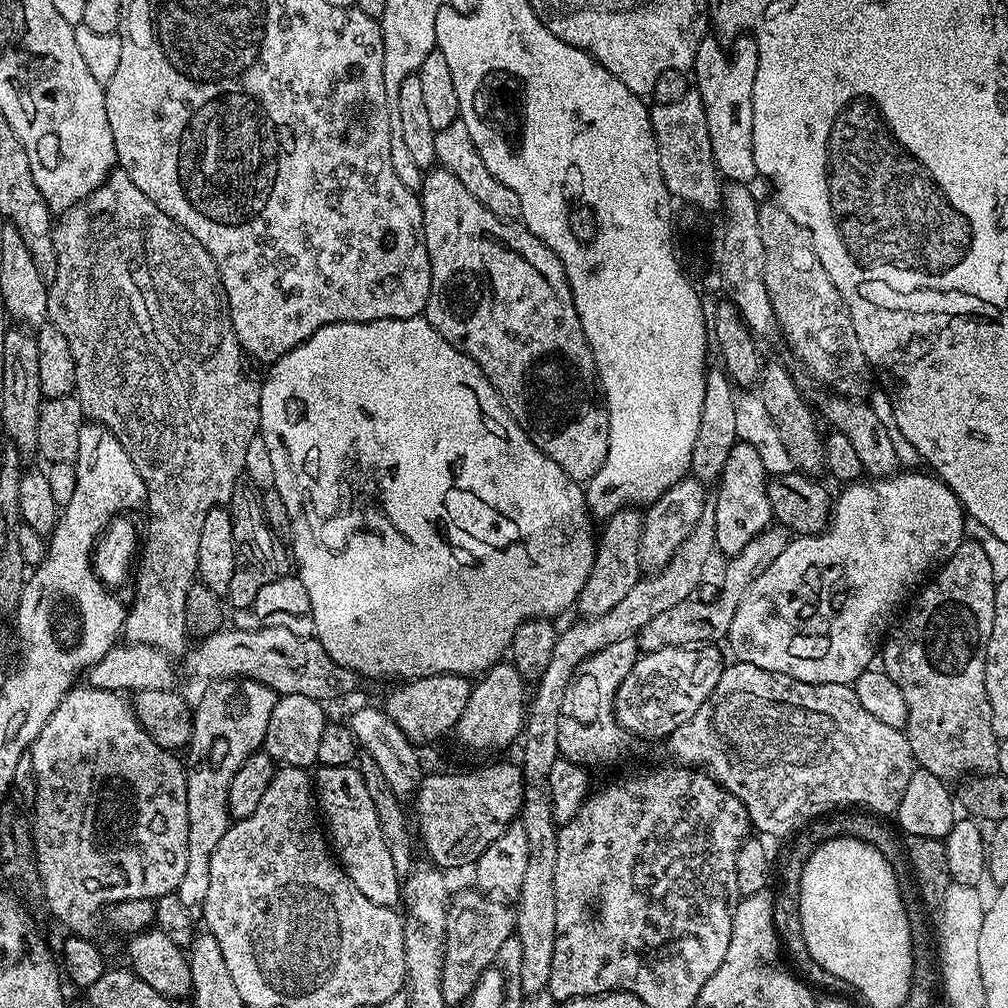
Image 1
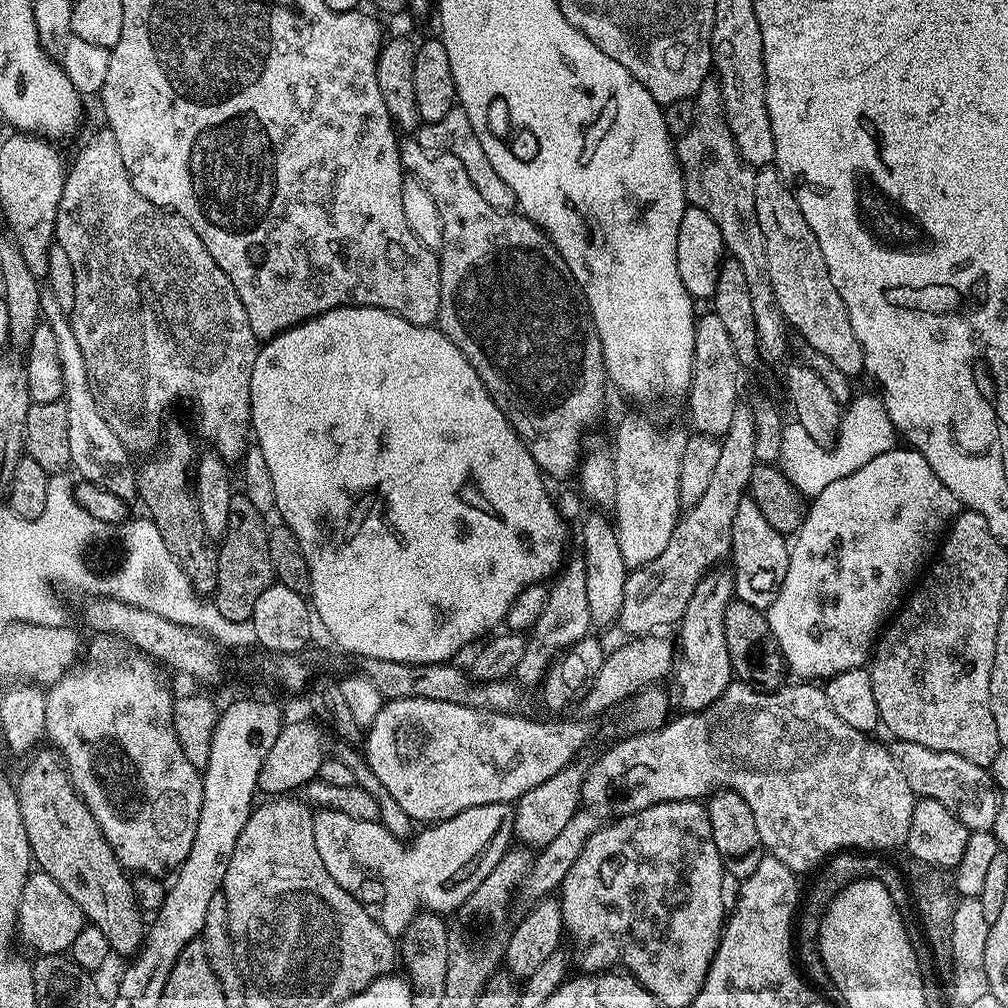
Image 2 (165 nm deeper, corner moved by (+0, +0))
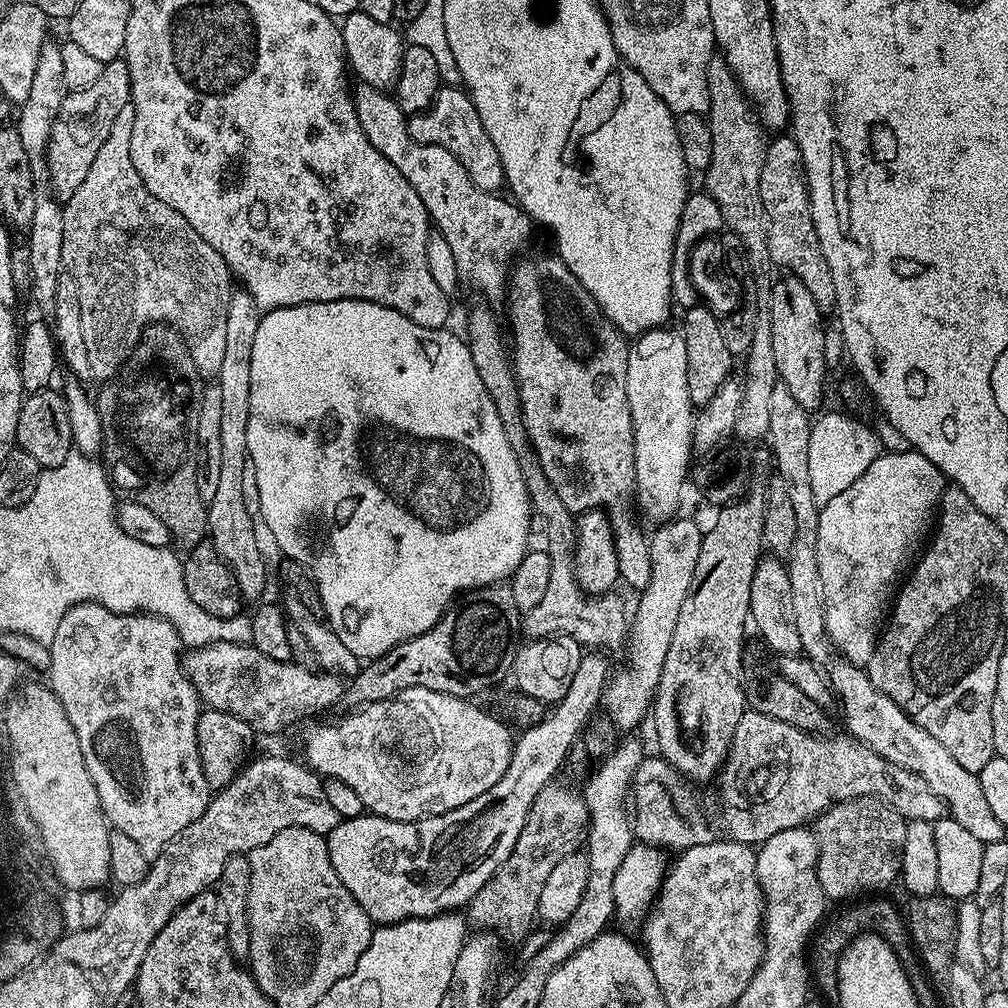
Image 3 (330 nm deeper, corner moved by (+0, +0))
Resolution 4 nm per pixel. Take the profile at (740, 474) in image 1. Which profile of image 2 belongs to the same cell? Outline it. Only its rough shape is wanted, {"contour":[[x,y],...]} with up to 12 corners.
{"contour":[[751,498],[734,514],[735,599],[767,610],[790,544]]}

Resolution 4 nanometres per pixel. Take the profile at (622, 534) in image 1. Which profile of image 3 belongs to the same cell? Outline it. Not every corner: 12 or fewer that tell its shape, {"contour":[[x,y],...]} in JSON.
{"contour":[[679,327],[635,337],[626,362],[634,500],[677,515],[694,405]]}

